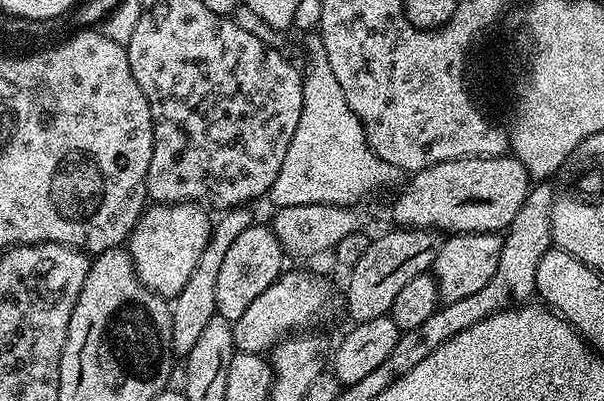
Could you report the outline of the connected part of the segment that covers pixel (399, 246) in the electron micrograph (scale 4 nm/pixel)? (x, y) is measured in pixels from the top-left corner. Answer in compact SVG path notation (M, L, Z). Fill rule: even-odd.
M391 228L388 234L372 237L365 256L350 267L347 278L347 314L352 323L358 324L388 317L393 299L401 293L401 287L409 284L413 276L428 273L434 267L439 251L441 234L438 230L412 230Z

